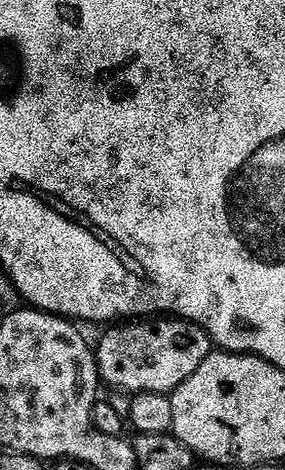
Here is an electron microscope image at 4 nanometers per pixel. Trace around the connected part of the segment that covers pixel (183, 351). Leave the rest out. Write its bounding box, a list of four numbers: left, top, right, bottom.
[95,319,215,395]

